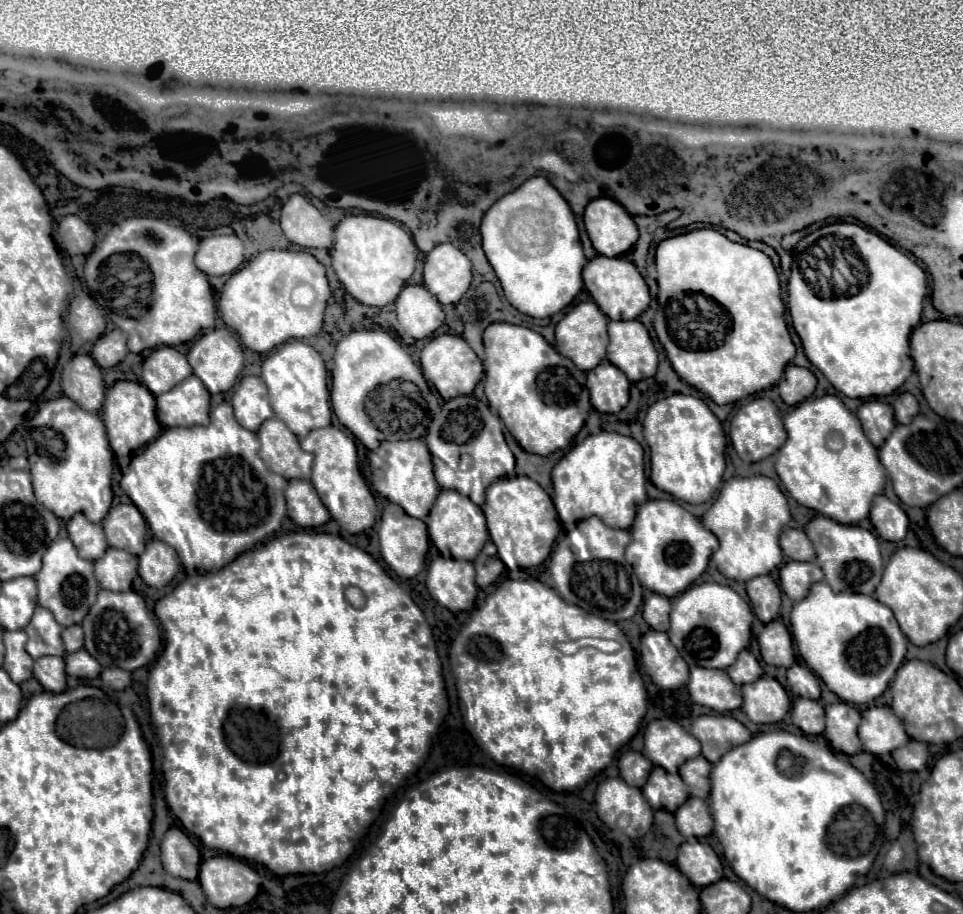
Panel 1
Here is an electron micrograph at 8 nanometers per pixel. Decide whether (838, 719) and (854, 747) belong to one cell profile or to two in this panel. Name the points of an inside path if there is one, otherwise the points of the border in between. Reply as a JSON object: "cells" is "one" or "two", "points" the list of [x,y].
{"cells":"one","points":[[845,734]]}

